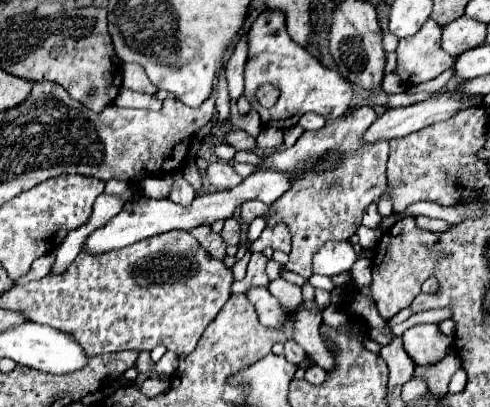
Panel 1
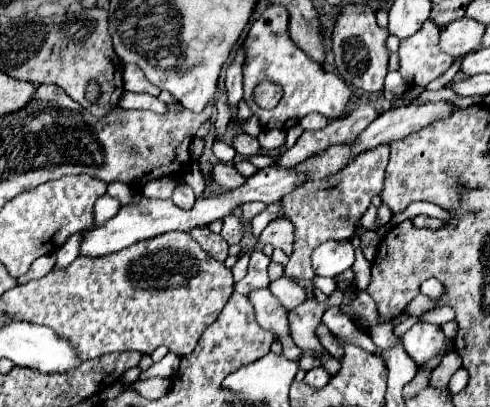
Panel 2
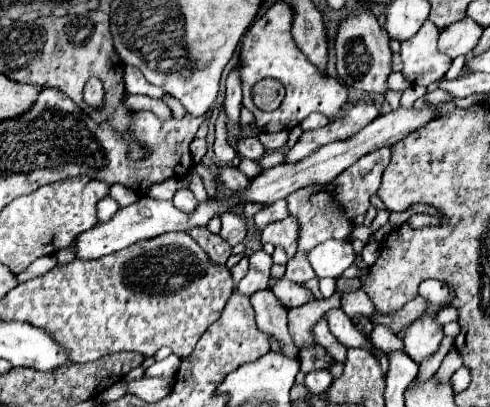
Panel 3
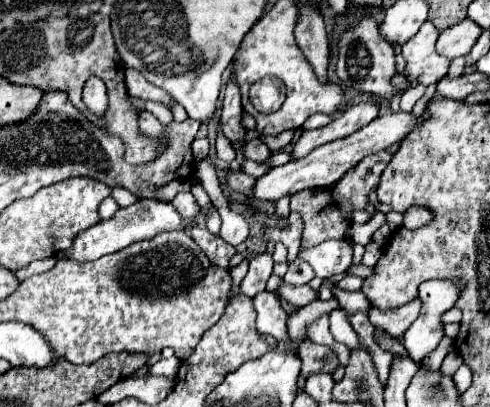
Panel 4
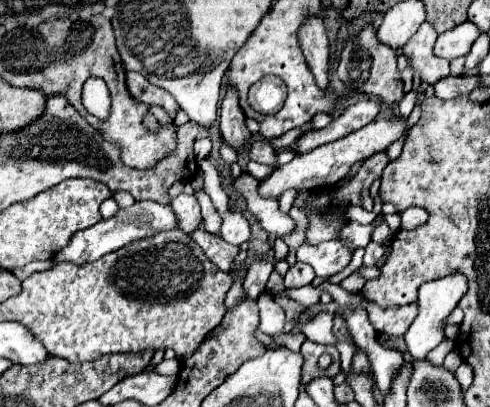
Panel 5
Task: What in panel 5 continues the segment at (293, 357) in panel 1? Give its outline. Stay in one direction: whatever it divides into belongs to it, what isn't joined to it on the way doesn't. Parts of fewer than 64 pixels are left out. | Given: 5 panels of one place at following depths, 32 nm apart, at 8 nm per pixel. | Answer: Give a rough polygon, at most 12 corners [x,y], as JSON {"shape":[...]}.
{"shape":[[264,292],[258,328],[270,336],[282,334],[284,310]]}

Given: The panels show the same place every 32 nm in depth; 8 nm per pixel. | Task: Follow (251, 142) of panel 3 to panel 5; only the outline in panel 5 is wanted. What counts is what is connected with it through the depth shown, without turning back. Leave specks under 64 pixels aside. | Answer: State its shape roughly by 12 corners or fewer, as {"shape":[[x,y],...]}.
{"shape":[[256,140],[250,146],[250,158],[278,168],[276,150],[270,142]]}

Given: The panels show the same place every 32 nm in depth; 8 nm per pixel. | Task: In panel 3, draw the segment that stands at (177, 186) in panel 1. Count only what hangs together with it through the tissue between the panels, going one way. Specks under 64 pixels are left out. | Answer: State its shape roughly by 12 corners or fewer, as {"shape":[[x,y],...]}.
{"shape":[[178,190],[172,202],[186,214],[198,204],[190,190]]}

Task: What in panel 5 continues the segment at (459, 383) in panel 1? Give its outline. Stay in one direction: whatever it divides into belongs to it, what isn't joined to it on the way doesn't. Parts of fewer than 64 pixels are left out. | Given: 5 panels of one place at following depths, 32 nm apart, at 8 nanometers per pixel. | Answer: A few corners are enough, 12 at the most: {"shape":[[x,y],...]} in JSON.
{"shape":[[466,362],[456,368],[462,390],[472,384],[472,368]]}

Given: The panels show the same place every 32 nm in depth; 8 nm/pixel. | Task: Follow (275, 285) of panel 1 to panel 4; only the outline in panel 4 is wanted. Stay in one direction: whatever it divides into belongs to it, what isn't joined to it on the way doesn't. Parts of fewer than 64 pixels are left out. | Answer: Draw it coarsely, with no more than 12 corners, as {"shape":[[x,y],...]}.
{"shape":[[282,284],[278,290],[284,300],[306,306],[318,300],[318,290],[310,286]]}

